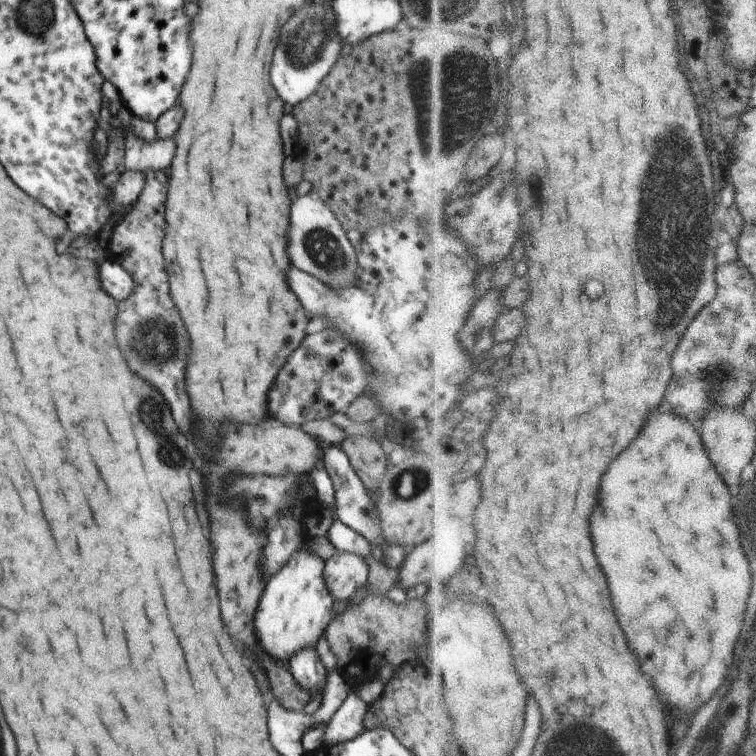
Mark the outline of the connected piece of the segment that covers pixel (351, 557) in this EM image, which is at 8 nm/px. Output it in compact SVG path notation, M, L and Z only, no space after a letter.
M338 553L325 561L324 582L335 600L350 601L365 586L369 574L366 560L360 555Z

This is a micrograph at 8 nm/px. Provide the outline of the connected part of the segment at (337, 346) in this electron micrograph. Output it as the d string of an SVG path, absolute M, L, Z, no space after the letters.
M324 328L307 335L298 350L282 366L274 386L270 388L268 412L282 424L302 427L306 422L329 418L336 412L346 413L349 406L362 395L370 366L362 352L346 342L338 332Z

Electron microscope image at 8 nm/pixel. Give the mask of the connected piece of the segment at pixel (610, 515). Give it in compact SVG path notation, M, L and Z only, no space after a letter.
M662 412L654 414L650 418L646 430L642 430L638 442L634 446L626 448L626 454L618 458L614 464L614 470L606 476L606 490L602 490L602 506L598 506L598 514L594 514L594 542L598 542L598 556L602 558L602 566L606 574L610 574L610 586L614 590L614 606L618 610L618 618L622 622L622 628L626 630L630 638L630 646L634 646L634 652L640 656L640 662L644 664L644 670L648 676L654 678L662 694L666 696L668 704L676 704L686 712L697 712L706 706L710 699L718 692L726 678L732 672L732 662L734 662L734 652L738 638L744 630L744 620L746 620L746 610L748 610L748 600L752 590L752 570L750 562L744 554L744 546L740 540L740 526L734 520L734 504L732 504L732 492L718 472L716 464L710 458L710 452L704 446L701 432L694 428L692 422L686 418L674 414L674 412Z

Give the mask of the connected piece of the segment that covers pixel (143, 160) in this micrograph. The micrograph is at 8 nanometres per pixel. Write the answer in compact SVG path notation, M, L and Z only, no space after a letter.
M124 103L116 114L116 118L124 126L126 156L123 159L123 169L126 171L146 172L146 170L168 170L174 158L176 144L174 140L157 139L148 142L134 133L131 118L134 116L128 111Z

